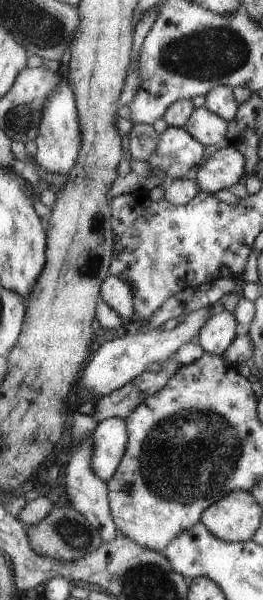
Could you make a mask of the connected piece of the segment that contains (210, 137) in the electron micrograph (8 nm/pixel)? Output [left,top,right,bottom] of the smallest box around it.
[185,105,229,147]

